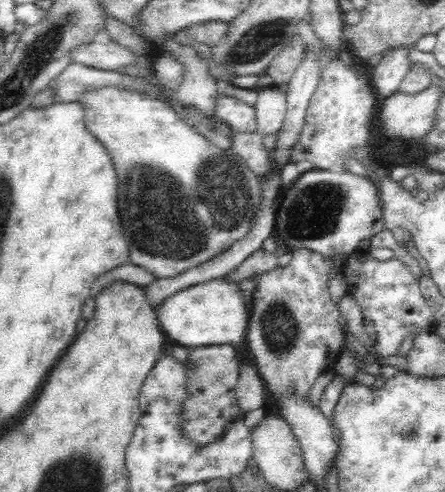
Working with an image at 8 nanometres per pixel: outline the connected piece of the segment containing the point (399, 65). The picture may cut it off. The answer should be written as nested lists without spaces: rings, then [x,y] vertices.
[[[400,46],[384,53],[384,58],[372,68],[370,85],[378,100],[392,96],[399,90],[412,62],[407,57],[410,47]]]

